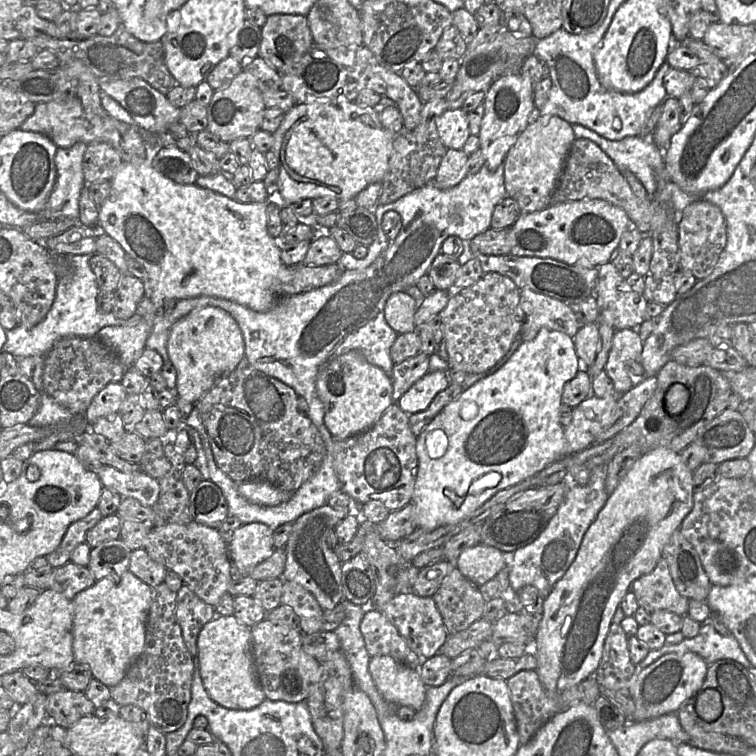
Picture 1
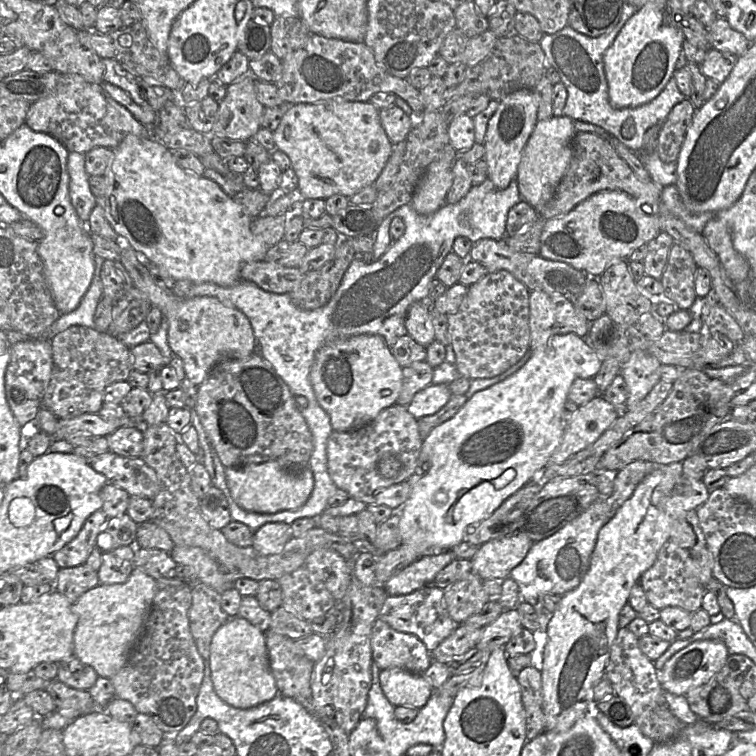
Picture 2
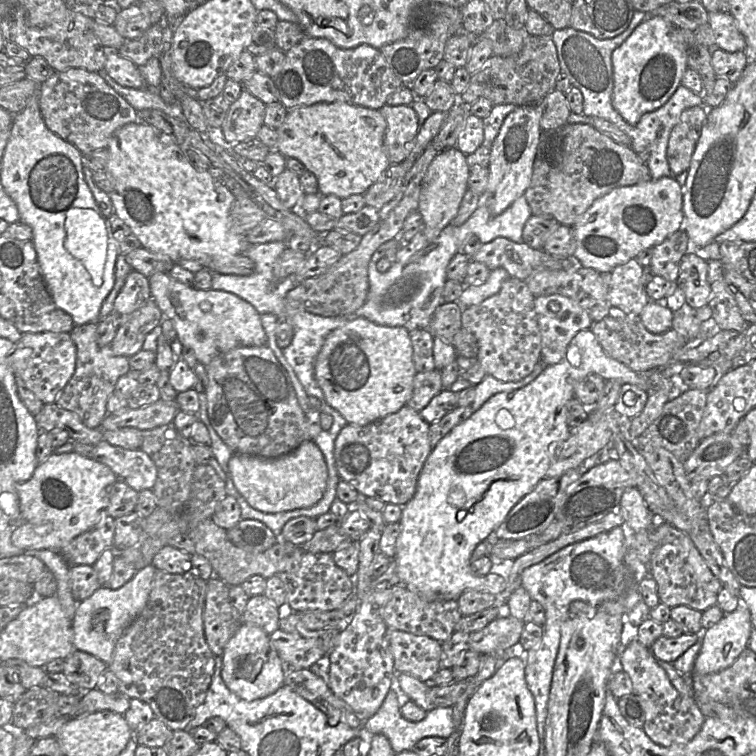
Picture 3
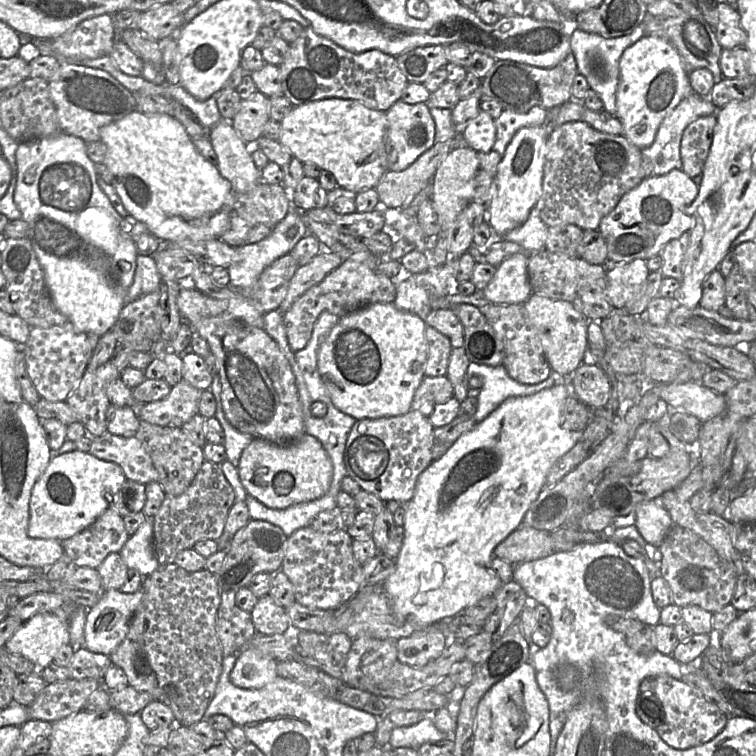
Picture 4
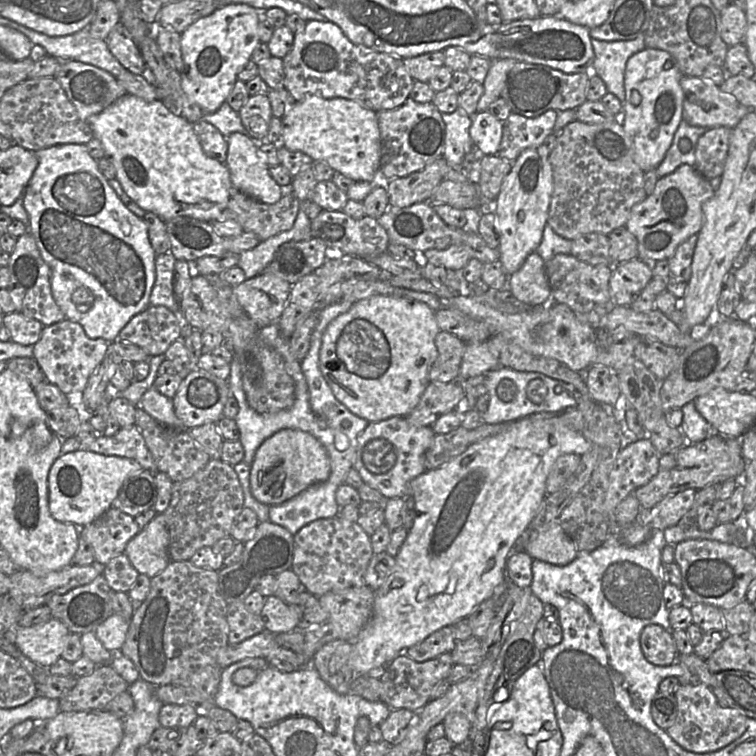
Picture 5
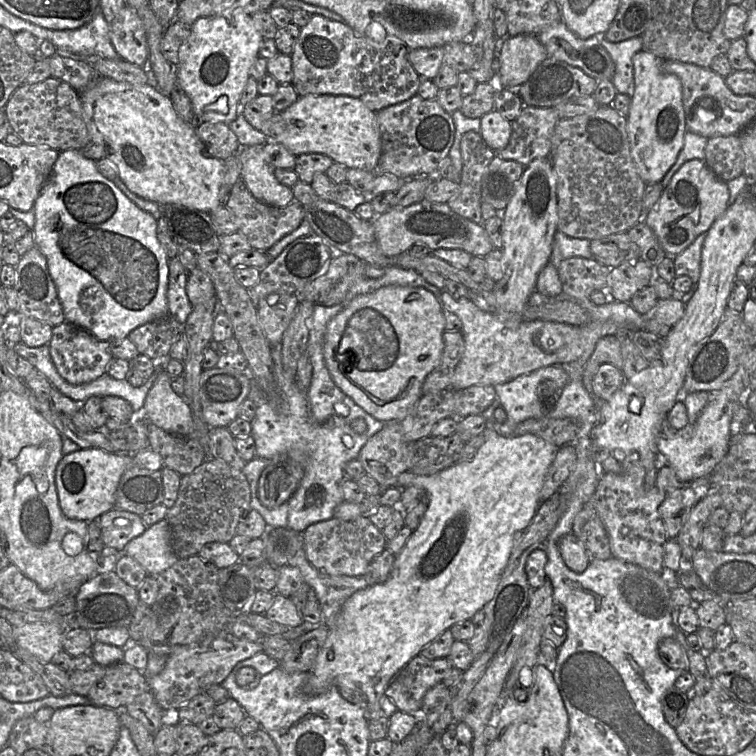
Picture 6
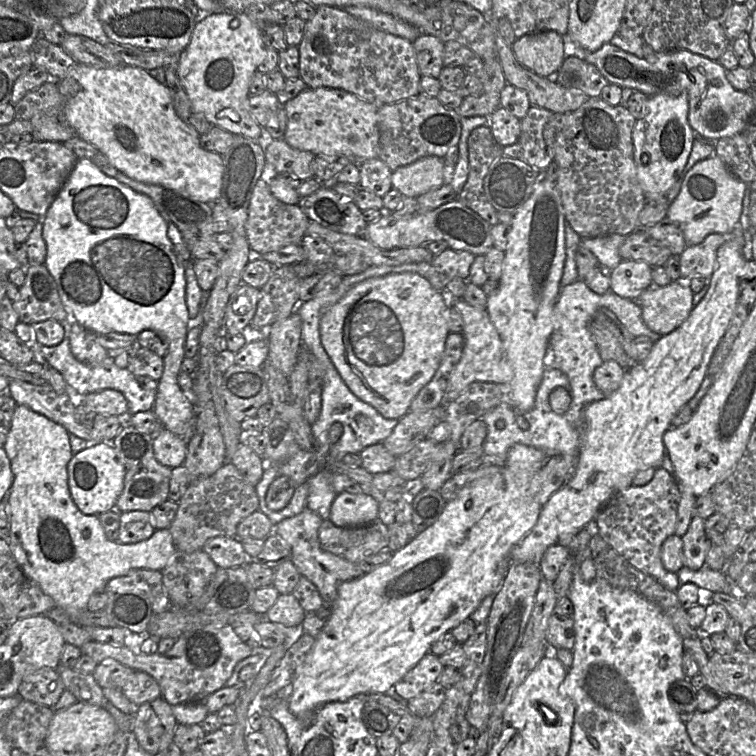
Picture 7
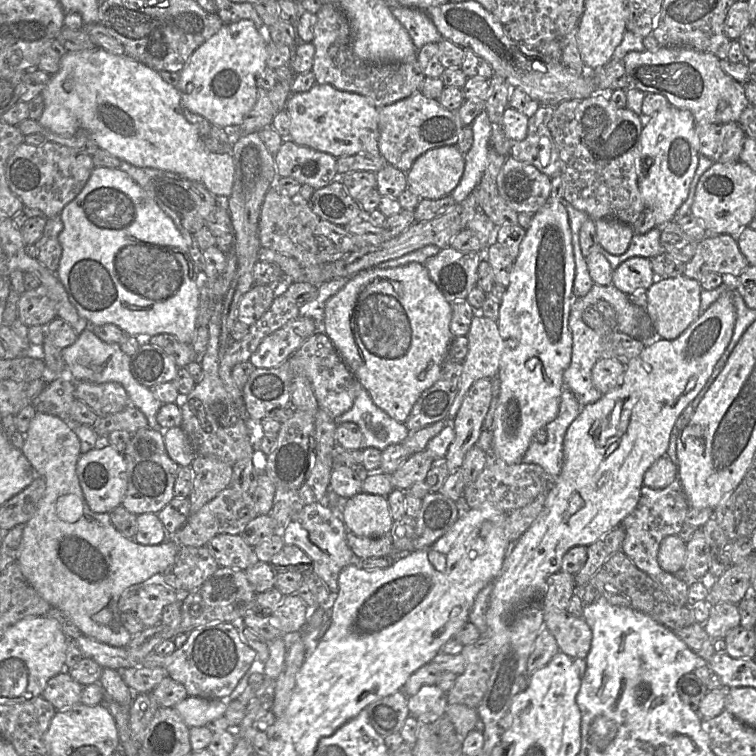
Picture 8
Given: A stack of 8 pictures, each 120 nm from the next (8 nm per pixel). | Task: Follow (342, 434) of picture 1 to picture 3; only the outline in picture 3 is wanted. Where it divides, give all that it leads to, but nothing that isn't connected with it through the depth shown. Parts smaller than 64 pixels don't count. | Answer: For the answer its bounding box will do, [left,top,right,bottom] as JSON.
[315,316,417,425]

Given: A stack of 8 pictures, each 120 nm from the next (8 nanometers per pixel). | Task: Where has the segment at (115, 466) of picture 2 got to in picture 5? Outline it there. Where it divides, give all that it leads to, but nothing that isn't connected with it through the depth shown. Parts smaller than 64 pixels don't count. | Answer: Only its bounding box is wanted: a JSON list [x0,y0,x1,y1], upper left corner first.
[79,425,158,472]

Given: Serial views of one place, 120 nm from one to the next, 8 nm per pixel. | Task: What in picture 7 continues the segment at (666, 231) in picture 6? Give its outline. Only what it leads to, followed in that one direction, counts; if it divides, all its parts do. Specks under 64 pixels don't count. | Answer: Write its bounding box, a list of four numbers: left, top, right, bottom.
[666,154,748,246]

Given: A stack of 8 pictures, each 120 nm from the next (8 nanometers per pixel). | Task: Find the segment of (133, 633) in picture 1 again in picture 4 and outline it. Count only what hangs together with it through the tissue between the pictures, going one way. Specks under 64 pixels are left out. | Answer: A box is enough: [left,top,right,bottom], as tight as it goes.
[84,517,160,656]

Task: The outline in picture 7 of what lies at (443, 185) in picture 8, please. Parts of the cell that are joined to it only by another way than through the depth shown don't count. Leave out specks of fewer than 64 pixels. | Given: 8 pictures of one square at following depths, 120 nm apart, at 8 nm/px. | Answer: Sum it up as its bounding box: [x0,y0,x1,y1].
[391,156,445,198]

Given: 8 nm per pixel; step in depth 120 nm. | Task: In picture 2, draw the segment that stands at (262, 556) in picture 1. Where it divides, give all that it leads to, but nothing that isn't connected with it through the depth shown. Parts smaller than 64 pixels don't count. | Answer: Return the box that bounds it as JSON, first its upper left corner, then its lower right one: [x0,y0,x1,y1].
[252,523,292,556]

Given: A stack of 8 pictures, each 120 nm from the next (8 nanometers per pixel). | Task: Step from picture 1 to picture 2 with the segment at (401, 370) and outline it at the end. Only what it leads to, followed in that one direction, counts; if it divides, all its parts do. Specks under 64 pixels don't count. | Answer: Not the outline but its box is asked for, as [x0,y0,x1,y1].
[396,361,433,406]

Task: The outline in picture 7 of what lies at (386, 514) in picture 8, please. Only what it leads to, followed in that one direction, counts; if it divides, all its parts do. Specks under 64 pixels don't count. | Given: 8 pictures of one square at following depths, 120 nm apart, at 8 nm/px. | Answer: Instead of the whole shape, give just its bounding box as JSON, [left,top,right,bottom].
[328,492,378,527]

